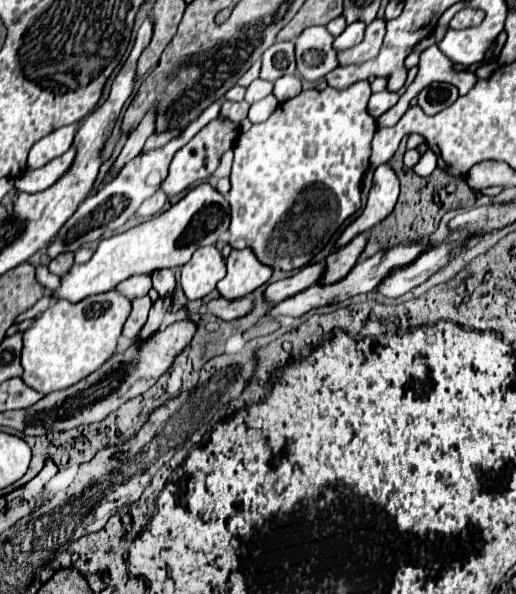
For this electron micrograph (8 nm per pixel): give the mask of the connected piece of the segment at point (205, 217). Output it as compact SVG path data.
M200 183L190 189L184 199L172 205L166 213L156 215L124 233L102 239L92 259L84 265L74 263L66 275L60 277L60 285L52 291L54 299L68 299L78 303L90 295L116 289L118 283L134 275L152 275L158 269L182 267L190 261L196 247L214 245L220 233L228 229L228 201L210 183Z

